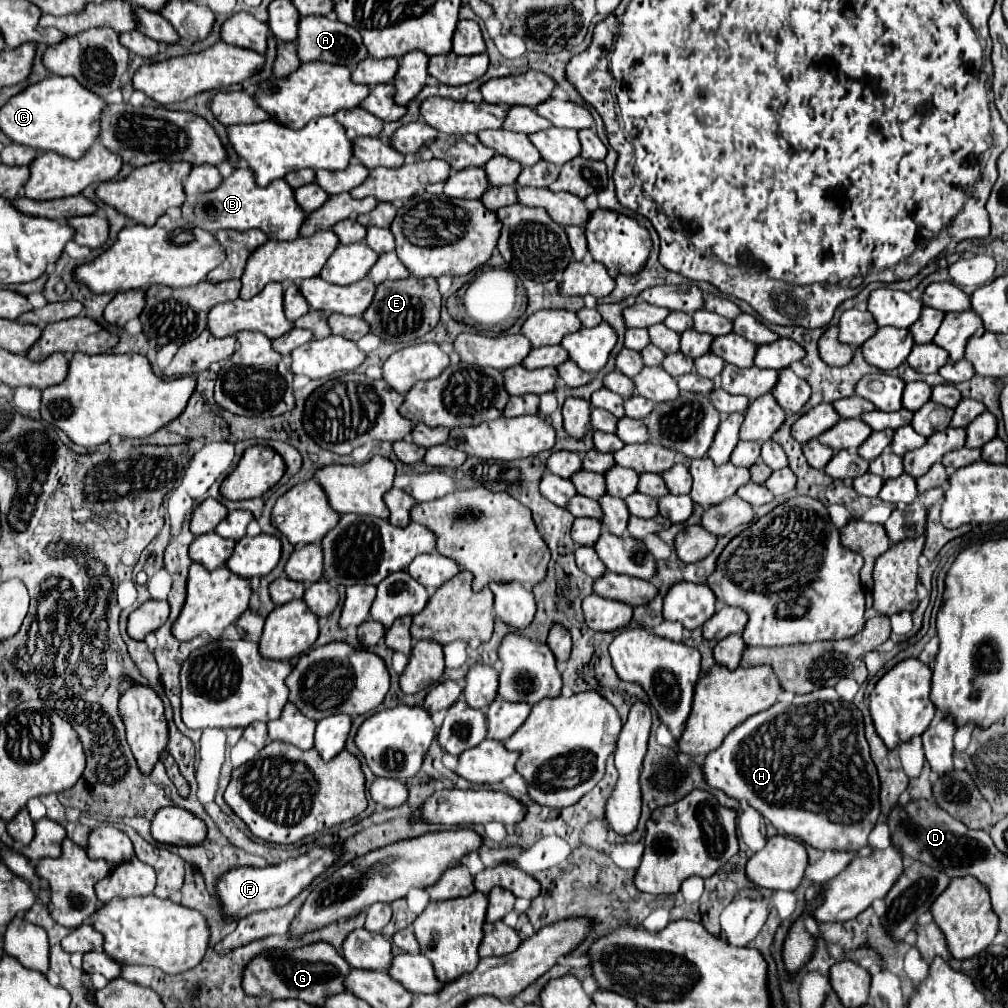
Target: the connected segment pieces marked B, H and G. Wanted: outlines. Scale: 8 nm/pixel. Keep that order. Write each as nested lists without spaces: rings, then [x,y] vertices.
[[[238,167],[234,175],[224,179],[216,191],[198,195],[194,203],[184,203],[182,217],[188,219],[188,223],[194,223],[194,227],[202,227],[210,233],[220,229],[260,229],[276,241],[294,241],[300,235],[302,223],[308,219],[294,199],[294,189],[284,179],[276,179],[268,187],[258,187],[254,183],[254,171],[248,167]]]
[[[834,687],[798,695],[792,703],[776,703],[774,707],[782,707],[778,719],[766,719],[766,723],[762,723],[766,711],[748,717],[728,733],[718,749],[704,757],[700,765],[704,781],[724,791],[728,797],[746,801],[758,809],[778,833],[798,837],[820,851],[850,851],[858,855],[862,849],[870,847],[868,835],[880,815],[880,783],[870,759],[870,747],[864,739],[860,709],[854,703],[842,701]]]
[[[324,941],[304,945],[288,951],[264,951],[258,953],[242,973],[242,989],[246,995],[260,999],[300,999],[310,1005],[320,1005],[328,995],[344,991],[344,979],[350,973],[346,959]]]

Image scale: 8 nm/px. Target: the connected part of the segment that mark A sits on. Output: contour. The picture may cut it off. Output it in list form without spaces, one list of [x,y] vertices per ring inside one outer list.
[[[302,17],[300,19],[300,27],[298,27],[298,57],[302,63],[310,63],[310,61],[324,61],[324,63],[340,63],[346,67],[356,67],[356,63],[368,59],[368,51],[362,43],[360,33],[350,27],[344,25],[336,19],[328,19],[328,17]]]

